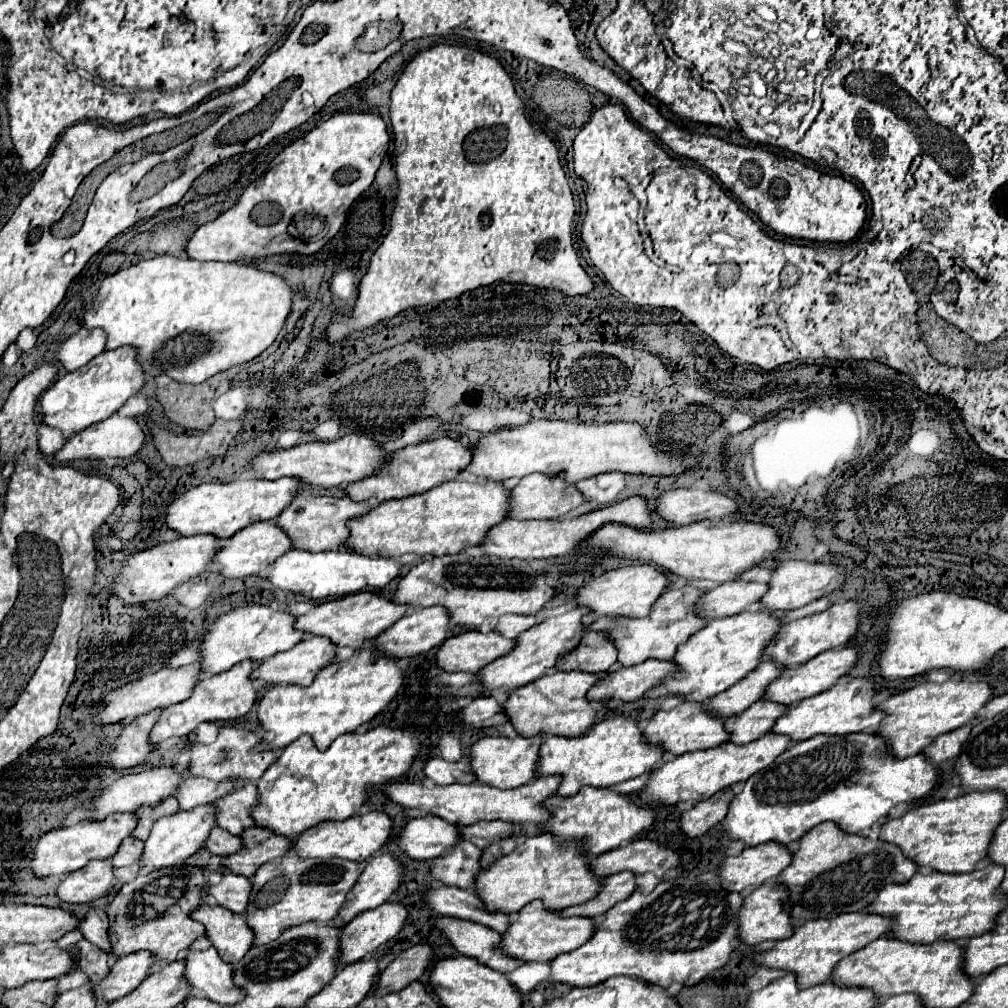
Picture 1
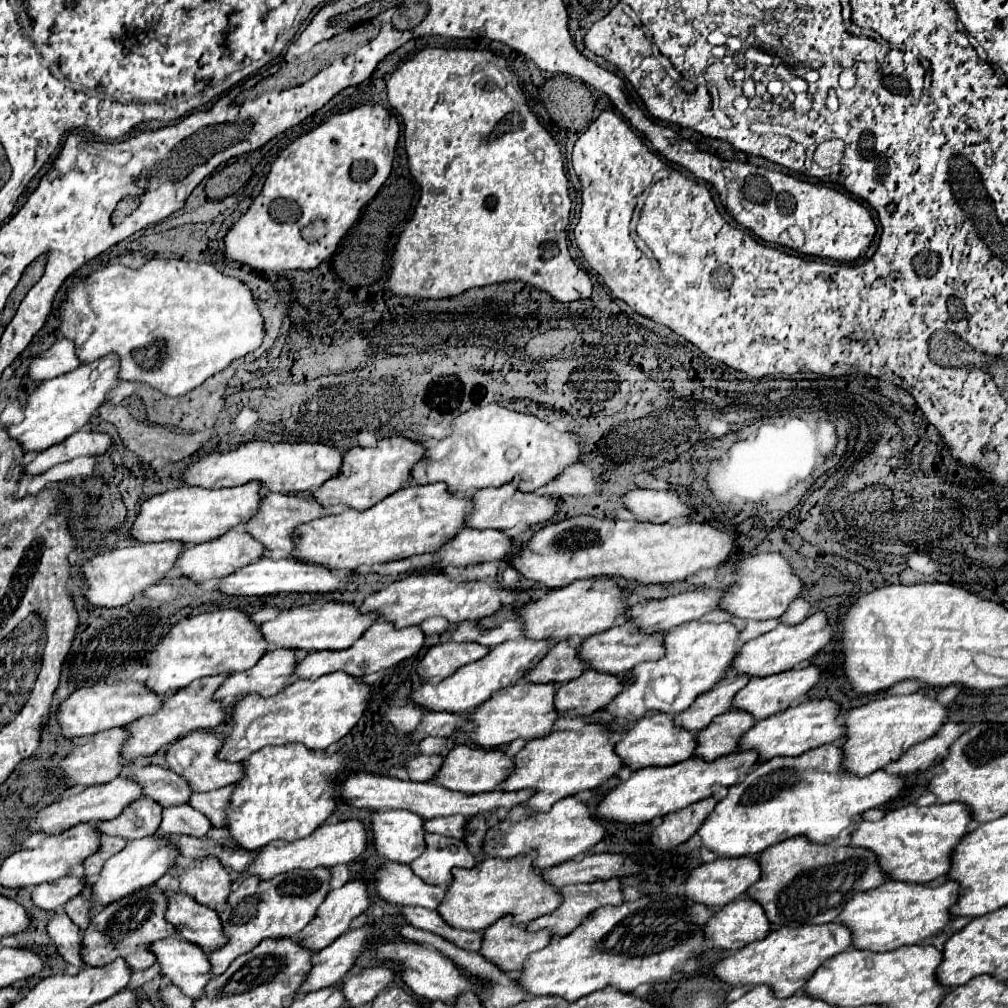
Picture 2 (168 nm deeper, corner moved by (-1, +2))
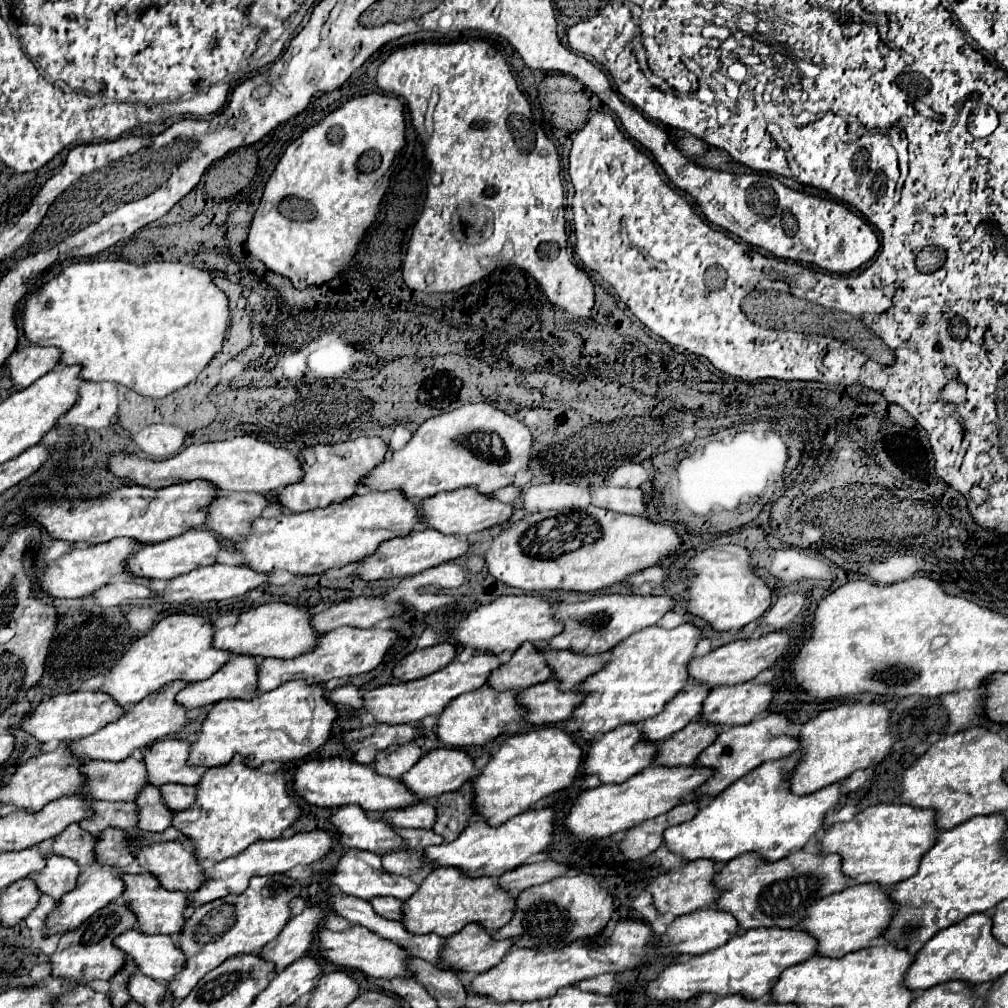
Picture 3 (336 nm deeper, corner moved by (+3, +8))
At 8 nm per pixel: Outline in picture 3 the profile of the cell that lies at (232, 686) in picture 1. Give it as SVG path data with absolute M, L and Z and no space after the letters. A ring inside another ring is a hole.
M167 684L165 688L145 696L145 700L141 700L133 708L127 708L127 712L119 720L107 724L97 734L93 734L89 738L75 740L75 742L69 742L69 752L75 758L81 758L81 760L111 760L111 762L119 762L119 760L125 760L133 750L147 748L155 740L161 740L167 734L177 732L179 728L183 728L187 724L187 718L185 718L187 710L181 708L175 702L175 694L183 686L185 684Z

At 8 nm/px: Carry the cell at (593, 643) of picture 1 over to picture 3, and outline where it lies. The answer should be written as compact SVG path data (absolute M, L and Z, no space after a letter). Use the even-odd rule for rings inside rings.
M531 642L521 644L513 658L505 664L499 664L489 674L487 684L499 692L515 690L521 692L529 686L549 680L549 668L545 668L545 654L539 652Z

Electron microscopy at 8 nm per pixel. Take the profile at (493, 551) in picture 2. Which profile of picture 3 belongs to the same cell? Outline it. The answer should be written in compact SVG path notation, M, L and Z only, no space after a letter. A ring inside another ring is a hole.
M431 528L413 530L407 536L385 540L371 556L365 556L361 560L361 566L357 568L357 576L369 582L369 580L379 580L379 578L395 578L395 576L403 578L409 574L419 574L427 568L461 558L469 550L469 546L471 544L467 540L459 540L457 536L441 536L441 532L431 532Z

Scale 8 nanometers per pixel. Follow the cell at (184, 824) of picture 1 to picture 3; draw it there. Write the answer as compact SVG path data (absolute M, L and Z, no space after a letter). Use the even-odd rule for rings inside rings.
M93 862L89 868L83 870L83 874L77 878L77 886L67 892L61 900L57 900L55 910L49 914L47 924L45 924L45 936L53 936L53 934L65 934L71 930L77 930L91 914L95 914L99 908L107 906L109 902L117 900L123 894L123 880L119 876L121 872L117 872L115 868L105 868L97 862Z

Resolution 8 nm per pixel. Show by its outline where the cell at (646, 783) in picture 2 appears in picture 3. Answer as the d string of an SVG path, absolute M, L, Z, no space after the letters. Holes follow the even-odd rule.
M649 766L643 768L637 776L631 776L623 784L601 784L593 790L585 790L573 802L569 814L563 820L563 826L569 834L573 834L579 842L607 838L615 832L629 830L643 820L661 816L679 804L683 796L689 796L711 776L711 768L665 768L665 766Z

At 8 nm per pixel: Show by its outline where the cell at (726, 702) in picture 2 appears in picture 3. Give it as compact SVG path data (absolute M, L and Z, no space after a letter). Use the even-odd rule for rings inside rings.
M687 682L681 688L681 692L665 704L661 714L645 720L643 738L649 742L661 742L673 732L679 732L681 728L685 728L691 720L699 716L699 710L707 692L709 688L705 688L703 684Z

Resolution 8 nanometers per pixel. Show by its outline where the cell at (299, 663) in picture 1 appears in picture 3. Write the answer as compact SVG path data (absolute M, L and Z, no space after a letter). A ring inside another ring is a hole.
M231 656L211 678L179 690L177 704L191 710L227 698L251 700L257 694L257 664L253 656Z

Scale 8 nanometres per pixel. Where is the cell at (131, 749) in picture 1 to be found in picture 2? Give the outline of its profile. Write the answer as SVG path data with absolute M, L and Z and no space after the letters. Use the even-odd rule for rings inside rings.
M109 728L105 732L97 732L85 742L81 742L77 748L73 748L67 758L63 760L61 768L67 776L69 786L91 786L91 784L103 784L111 782L119 776L119 768L123 764L123 746L129 740L129 730L123 728Z

